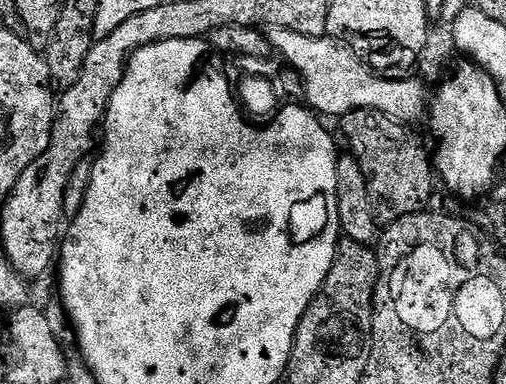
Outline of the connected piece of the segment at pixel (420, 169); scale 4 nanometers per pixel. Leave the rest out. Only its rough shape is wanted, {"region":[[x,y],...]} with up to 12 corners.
{"region":[[339,120],[360,143],[370,205],[387,225],[425,210],[434,163],[407,123]]}

